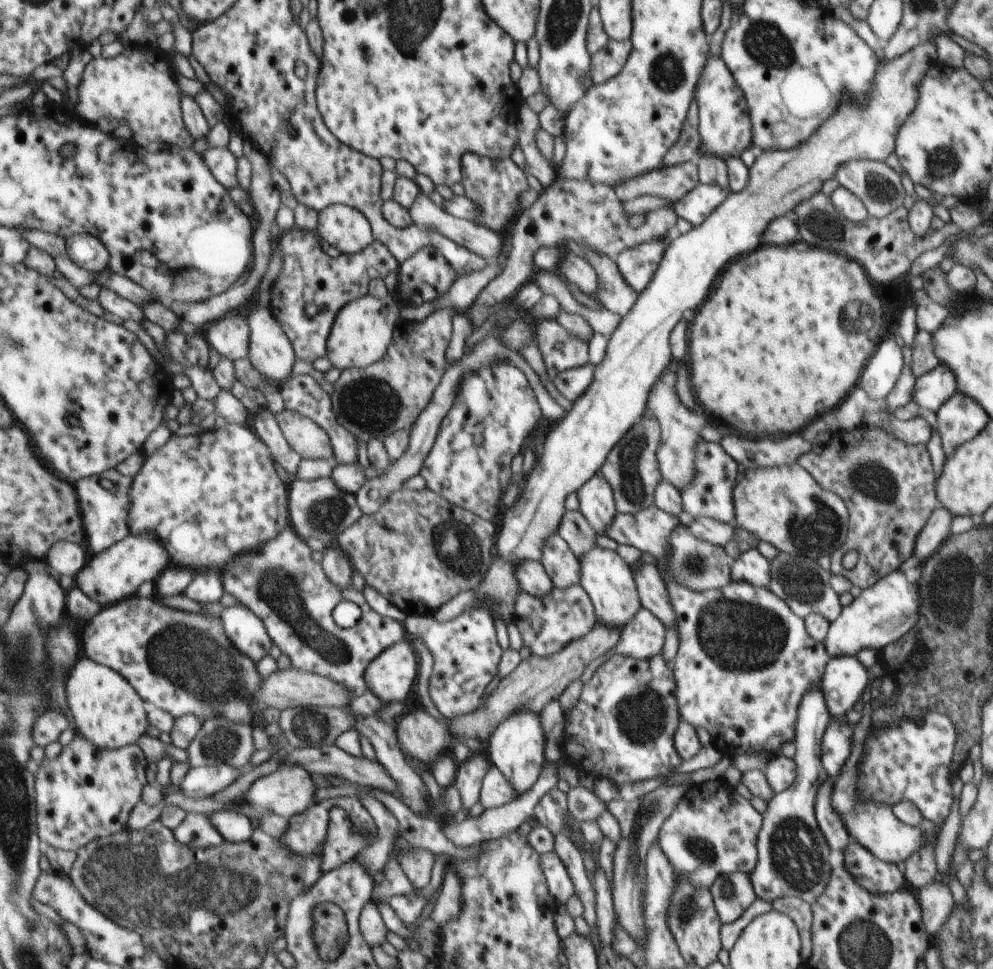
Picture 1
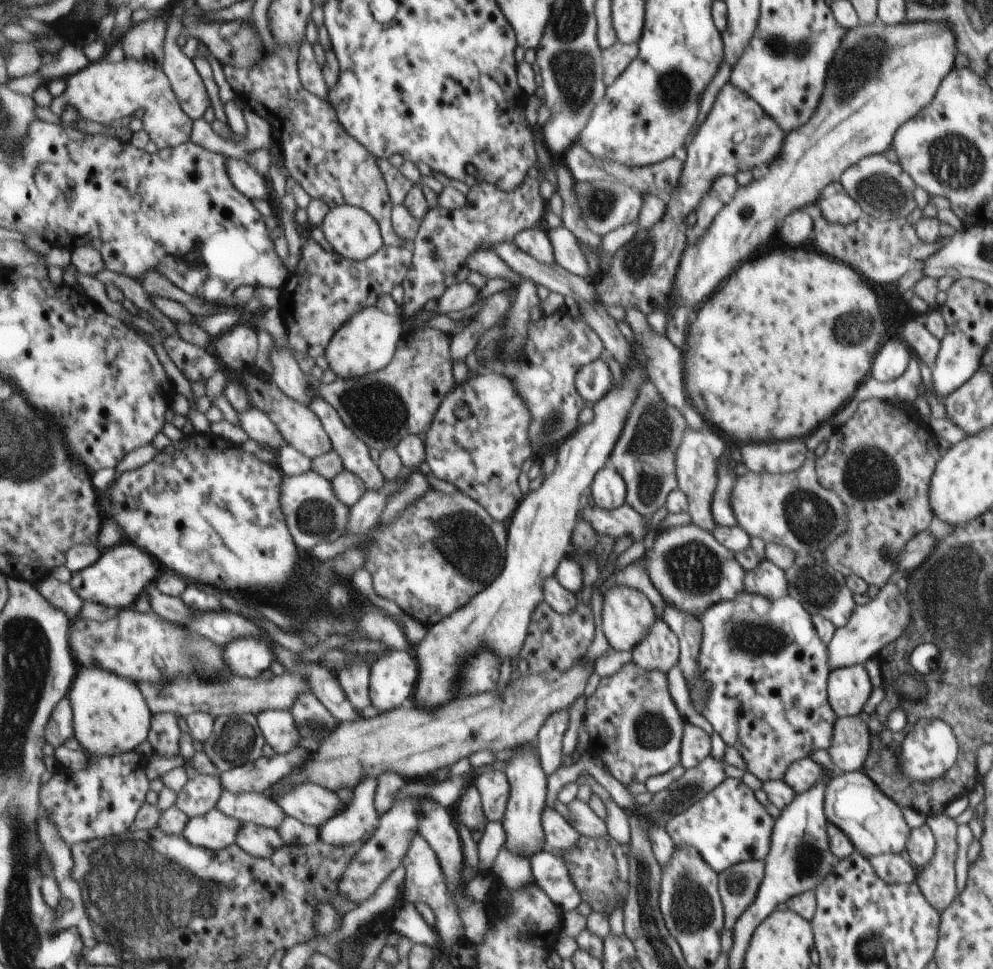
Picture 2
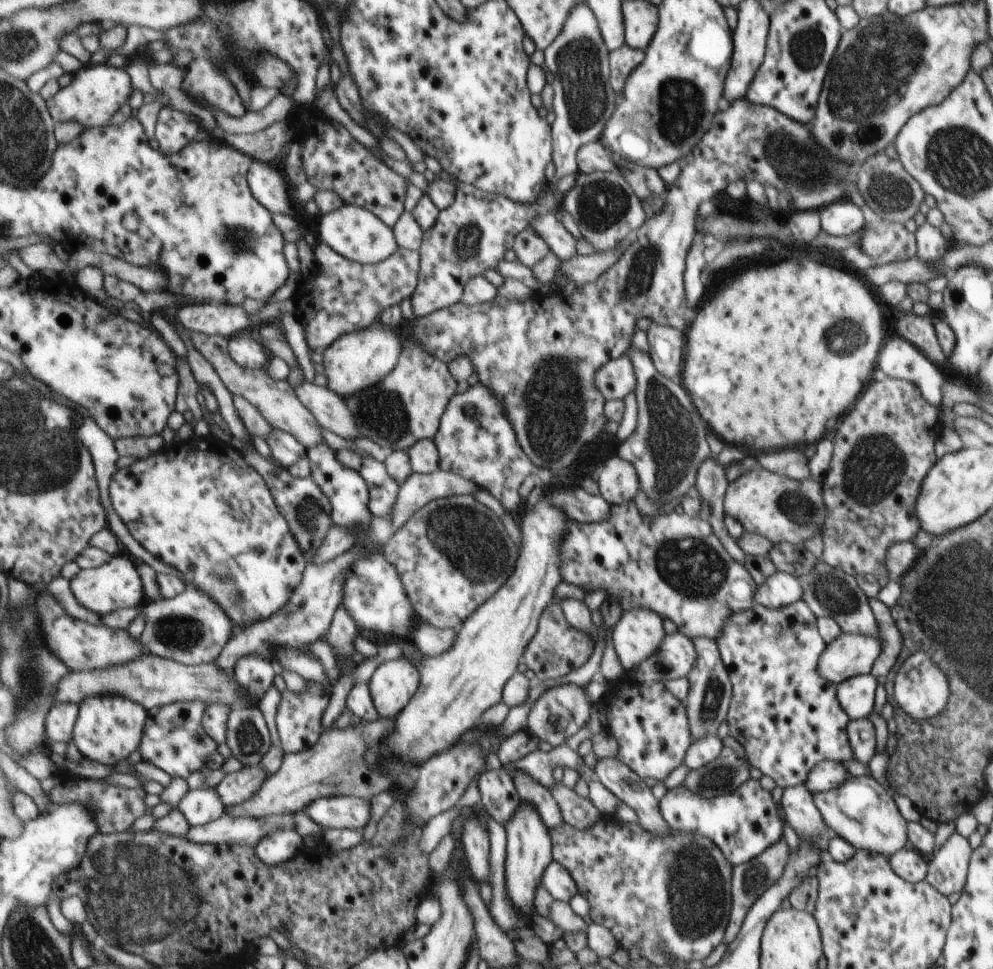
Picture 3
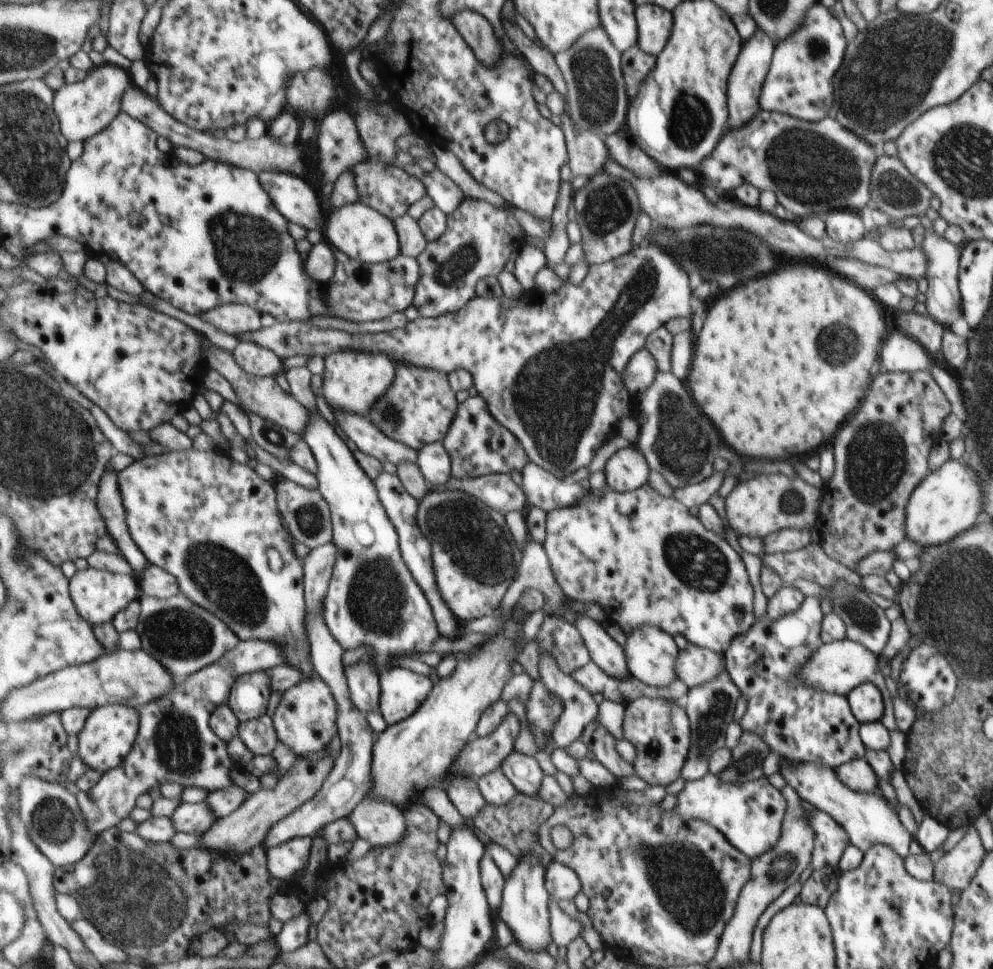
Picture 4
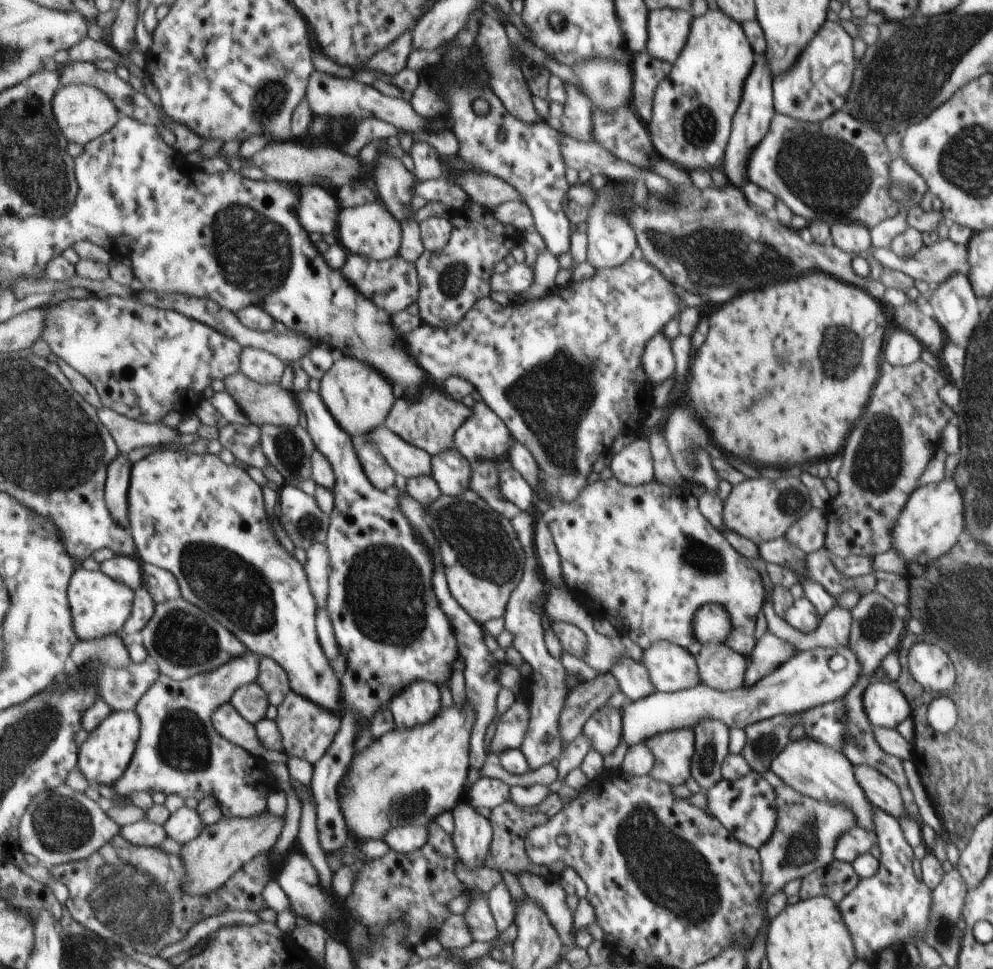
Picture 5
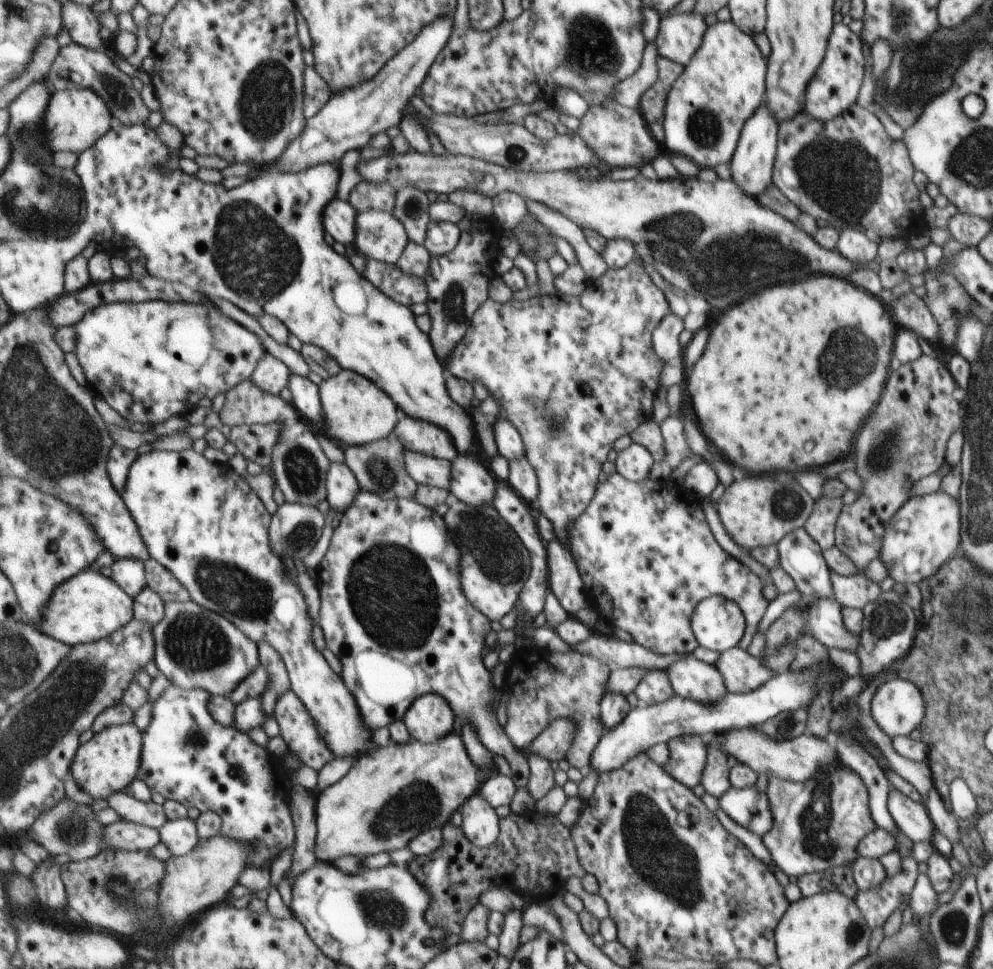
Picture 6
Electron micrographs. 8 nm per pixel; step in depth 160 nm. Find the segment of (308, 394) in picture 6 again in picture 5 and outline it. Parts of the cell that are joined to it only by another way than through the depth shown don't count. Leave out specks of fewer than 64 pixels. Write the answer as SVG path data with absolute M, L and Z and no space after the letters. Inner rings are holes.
M305 390L295 394L301 402L307 420L307 430L321 452L333 466L335 472L335 508L330 515L331 523L328 531L328 547L331 556L331 578L327 611L331 616L333 627L339 642L341 653L345 656L348 667L341 676L343 692L347 698L347 714L343 714L343 724L329 751L319 762L313 765L313 779L310 790L316 802L316 824L321 834L321 846L331 854L343 848L350 838L349 828L345 822L339 798L339 784L343 782L353 758L355 744L361 732L371 724L375 714L383 708L390 708L393 698L411 686L417 680L427 680L433 684L447 684L453 676L453 662L460 660L459 643L450 618L441 610L441 604L435 588L435 560L429 548L415 538L415 530L407 516L401 510L397 488L390 491L379 490L371 483L363 470L362 463L357 459L354 440L337 423L323 398L313 390Z

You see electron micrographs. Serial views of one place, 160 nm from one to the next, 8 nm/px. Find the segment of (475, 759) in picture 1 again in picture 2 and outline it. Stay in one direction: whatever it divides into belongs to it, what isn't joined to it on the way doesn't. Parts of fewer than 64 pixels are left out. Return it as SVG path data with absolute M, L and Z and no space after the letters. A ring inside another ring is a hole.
M474 784L465 790L465 793L458 799L453 807L458 822L469 827L471 831L482 829L483 832L489 820L485 814L482 796Z

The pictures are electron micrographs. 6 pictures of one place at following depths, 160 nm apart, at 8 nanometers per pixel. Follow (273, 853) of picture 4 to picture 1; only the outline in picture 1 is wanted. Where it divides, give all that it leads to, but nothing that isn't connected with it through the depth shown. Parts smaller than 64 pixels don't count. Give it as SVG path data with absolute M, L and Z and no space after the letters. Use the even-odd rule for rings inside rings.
M231 810L208 816L209 822L213 823L226 838L232 843L244 843L254 836L254 824L247 815Z

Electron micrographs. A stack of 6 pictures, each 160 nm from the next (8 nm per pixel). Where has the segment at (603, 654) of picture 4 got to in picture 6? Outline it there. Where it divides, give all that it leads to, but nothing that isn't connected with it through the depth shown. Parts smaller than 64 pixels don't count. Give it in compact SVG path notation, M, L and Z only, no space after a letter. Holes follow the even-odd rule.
M650 669L639 680L639 684L633 688L638 704L665 702L669 696L674 696L669 680L660 669Z

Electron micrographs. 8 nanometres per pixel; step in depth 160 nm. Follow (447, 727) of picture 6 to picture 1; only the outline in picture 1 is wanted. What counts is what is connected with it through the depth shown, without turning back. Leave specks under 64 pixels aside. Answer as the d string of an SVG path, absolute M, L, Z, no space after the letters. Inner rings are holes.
M401 641L380 654L366 670L366 681L371 692L384 703L400 702L405 704L409 698L409 692L413 690L413 684L417 683L419 674L419 660L409 642Z

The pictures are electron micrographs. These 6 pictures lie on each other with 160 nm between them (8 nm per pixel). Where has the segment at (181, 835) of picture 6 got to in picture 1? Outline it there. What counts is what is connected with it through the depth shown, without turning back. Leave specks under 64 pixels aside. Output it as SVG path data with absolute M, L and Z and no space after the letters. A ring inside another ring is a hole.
M231 765L191 767L180 786L192 799L206 799L233 784L244 770Z

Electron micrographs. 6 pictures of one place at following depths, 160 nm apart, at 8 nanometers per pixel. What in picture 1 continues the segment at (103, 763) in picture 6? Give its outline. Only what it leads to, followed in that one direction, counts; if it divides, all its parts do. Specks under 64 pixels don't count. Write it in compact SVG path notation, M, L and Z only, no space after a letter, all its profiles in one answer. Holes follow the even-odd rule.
M84 657L73 666L67 680L68 708L78 732L101 749L137 744L147 734L149 706L139 691L113 667Z

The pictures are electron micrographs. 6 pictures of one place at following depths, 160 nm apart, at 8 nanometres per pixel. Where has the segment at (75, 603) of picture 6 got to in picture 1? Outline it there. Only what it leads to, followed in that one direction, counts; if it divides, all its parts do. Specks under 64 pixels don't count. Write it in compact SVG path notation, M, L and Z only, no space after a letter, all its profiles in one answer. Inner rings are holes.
M129 535L110 549L93 556L89 564L75 577L75 586L103 607L110 607L137 594L145 582L156 582L172 565L170 554L153 535Z

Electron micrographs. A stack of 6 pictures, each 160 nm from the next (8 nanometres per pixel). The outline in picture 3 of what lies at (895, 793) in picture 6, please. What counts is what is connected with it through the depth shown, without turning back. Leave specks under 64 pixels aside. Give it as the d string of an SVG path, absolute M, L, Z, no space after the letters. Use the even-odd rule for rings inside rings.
M823 761L810 770L810 774L803 782L803 786L813 794L814 792L826 791L845 782L851 778L843 763L836 761Z

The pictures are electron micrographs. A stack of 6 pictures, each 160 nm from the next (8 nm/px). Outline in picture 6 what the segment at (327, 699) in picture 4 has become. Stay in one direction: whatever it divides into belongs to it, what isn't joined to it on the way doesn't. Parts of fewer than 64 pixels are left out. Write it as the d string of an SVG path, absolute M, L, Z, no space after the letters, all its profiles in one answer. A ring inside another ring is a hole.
M292 690L277 698L273 718L279 727L279 736L287 742L289 751L297 754L303 764L317 773L336 758L313 716Z

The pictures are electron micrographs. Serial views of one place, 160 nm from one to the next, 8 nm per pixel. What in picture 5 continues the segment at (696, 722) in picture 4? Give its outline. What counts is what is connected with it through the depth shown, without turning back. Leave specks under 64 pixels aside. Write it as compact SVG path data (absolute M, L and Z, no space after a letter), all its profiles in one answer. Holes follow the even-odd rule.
M707 718L697 722L693 732L694 755L690 763L690 776L703 792L722 780L719 768L728 754L728 729L723 722Z

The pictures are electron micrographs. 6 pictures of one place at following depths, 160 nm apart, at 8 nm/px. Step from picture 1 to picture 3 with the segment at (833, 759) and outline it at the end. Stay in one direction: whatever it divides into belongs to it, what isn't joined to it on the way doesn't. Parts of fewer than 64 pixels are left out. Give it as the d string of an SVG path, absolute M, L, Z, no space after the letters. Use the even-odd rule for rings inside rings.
M867 718L850 719L847 724L847 736L854 759L867 764L874 755L876 738L873 723Z

